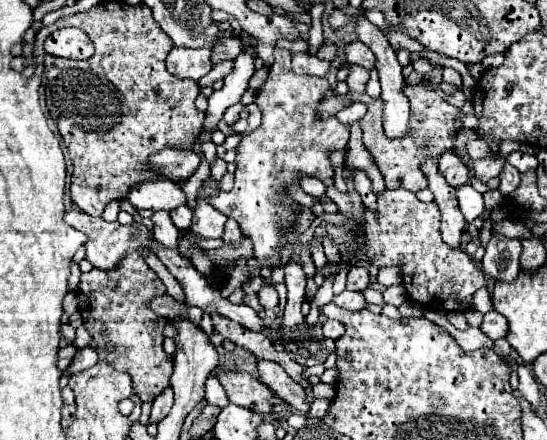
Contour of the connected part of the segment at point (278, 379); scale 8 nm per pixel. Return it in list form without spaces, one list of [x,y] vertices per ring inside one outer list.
[[[259,361],[257,363],[257,369],[259,369],[259,377],[261,381],[279,397],[283,399],[285,403],[289,403],[295,411],[303,413],[303,415],[309,415],[309,401],[307,401],[307,395],[305,395],[305,389],[293,381],[281,365],[277,363],[271,363],[271,361]]]

